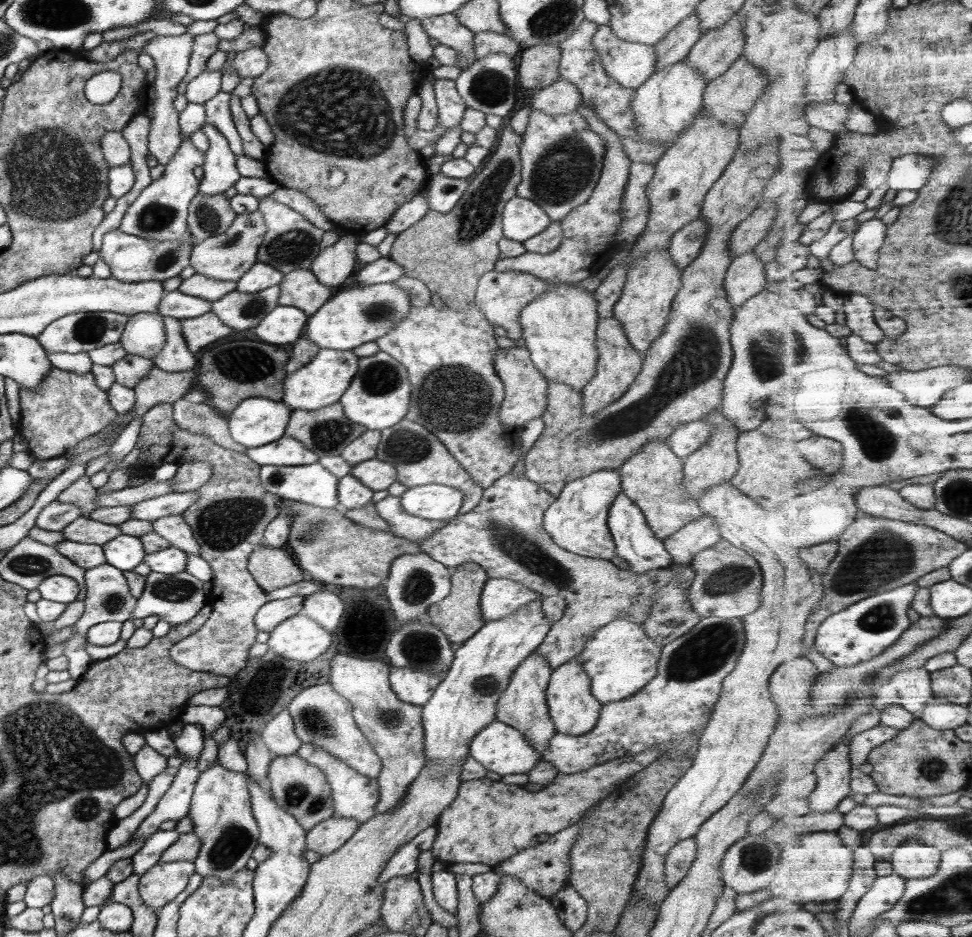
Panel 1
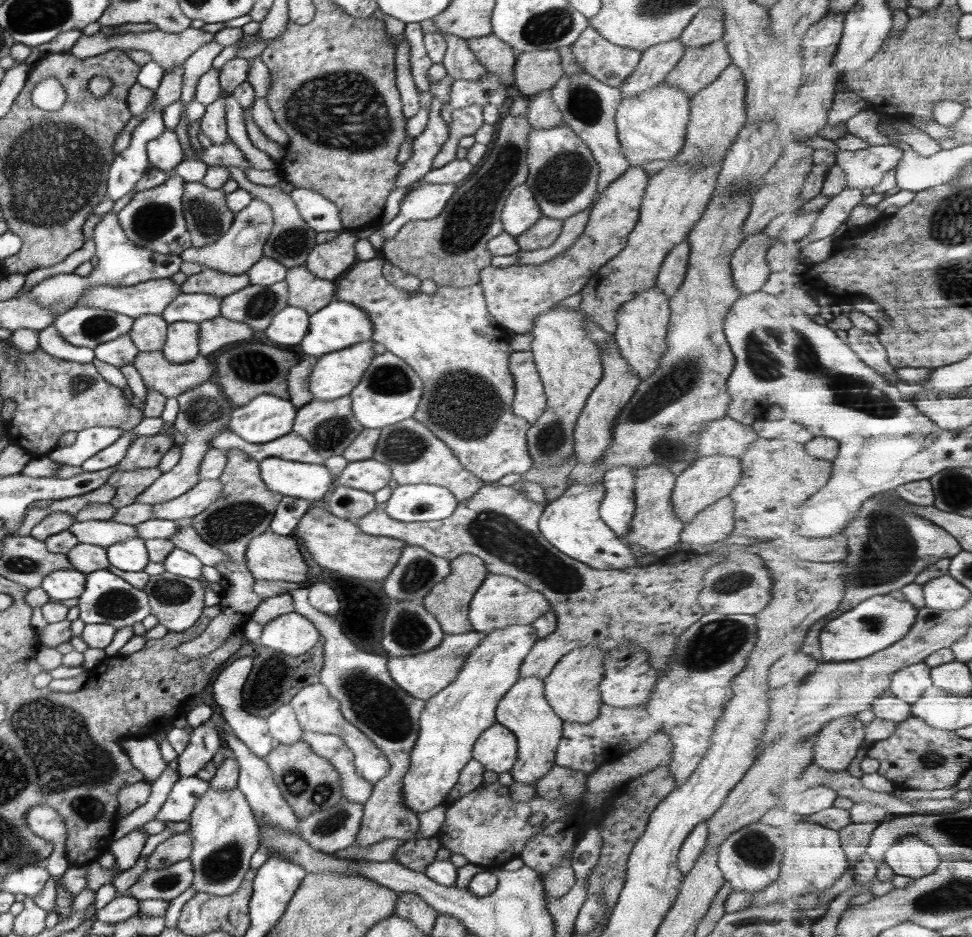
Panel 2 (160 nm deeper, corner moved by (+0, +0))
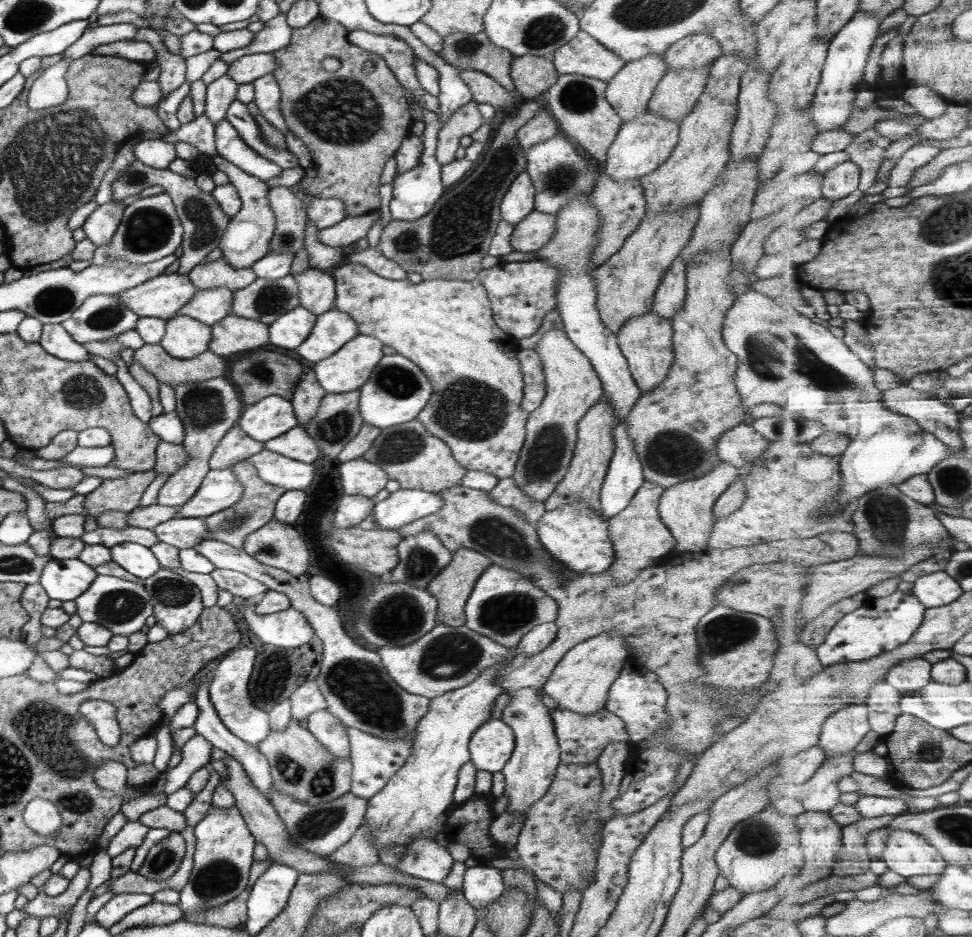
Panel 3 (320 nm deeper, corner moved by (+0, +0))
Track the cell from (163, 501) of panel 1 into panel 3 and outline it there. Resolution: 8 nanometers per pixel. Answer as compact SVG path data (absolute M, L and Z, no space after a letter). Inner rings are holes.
M231 468L209 469L200 488L179 507L182 518L205 518L234 506L243 495L243 486Z

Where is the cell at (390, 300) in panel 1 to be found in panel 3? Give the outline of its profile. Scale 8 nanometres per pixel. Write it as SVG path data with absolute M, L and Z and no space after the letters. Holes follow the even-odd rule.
M330 309L317 316L310 335L296 352L310 362L318 362L338 352L349 340L358 336L358 325L345 312Z

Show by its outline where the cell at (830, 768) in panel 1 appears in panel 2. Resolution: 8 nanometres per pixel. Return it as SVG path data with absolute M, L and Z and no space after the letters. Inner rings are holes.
M857 715L828 723L819 733L814 764L831 771L848 771L867 739L867 725Z

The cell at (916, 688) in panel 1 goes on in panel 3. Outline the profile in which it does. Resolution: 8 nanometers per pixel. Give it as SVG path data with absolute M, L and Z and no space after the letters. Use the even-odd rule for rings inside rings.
M924 657L905 660L890 672L887 682L904 694L921 691L933 682L933 662Z

